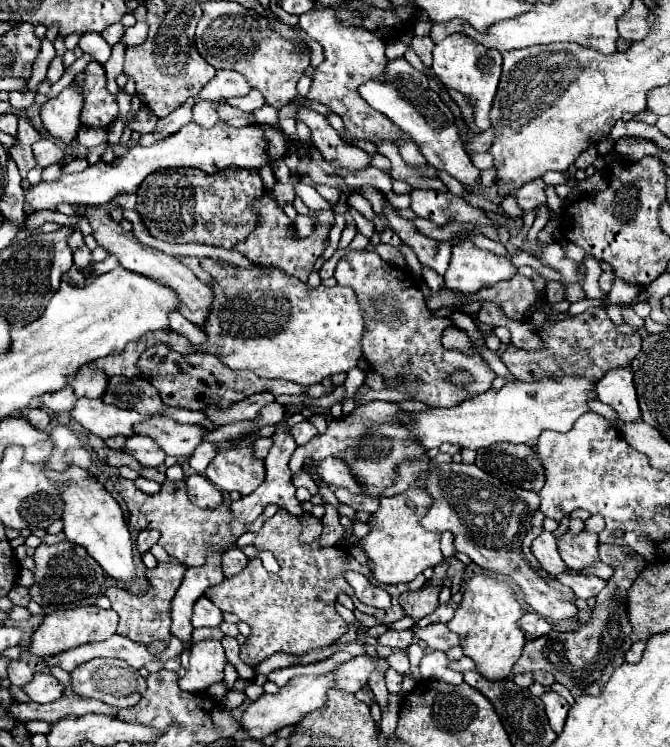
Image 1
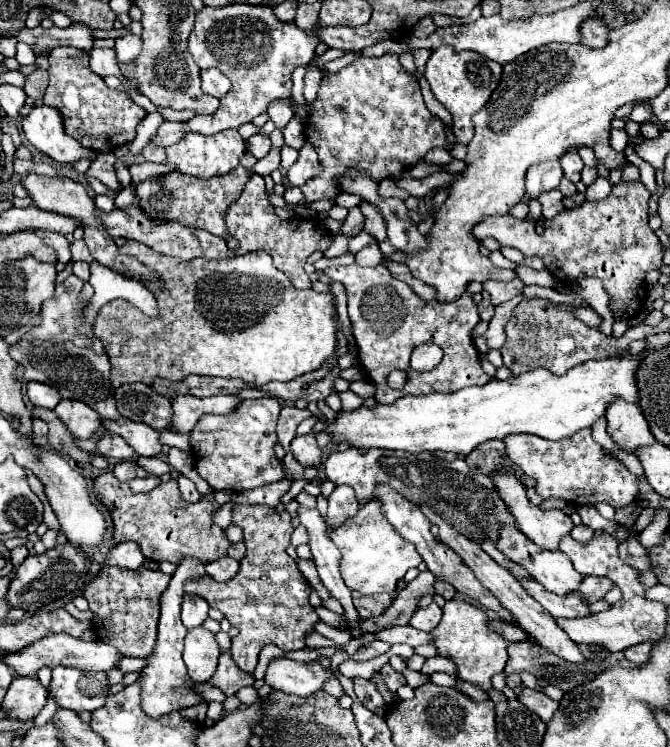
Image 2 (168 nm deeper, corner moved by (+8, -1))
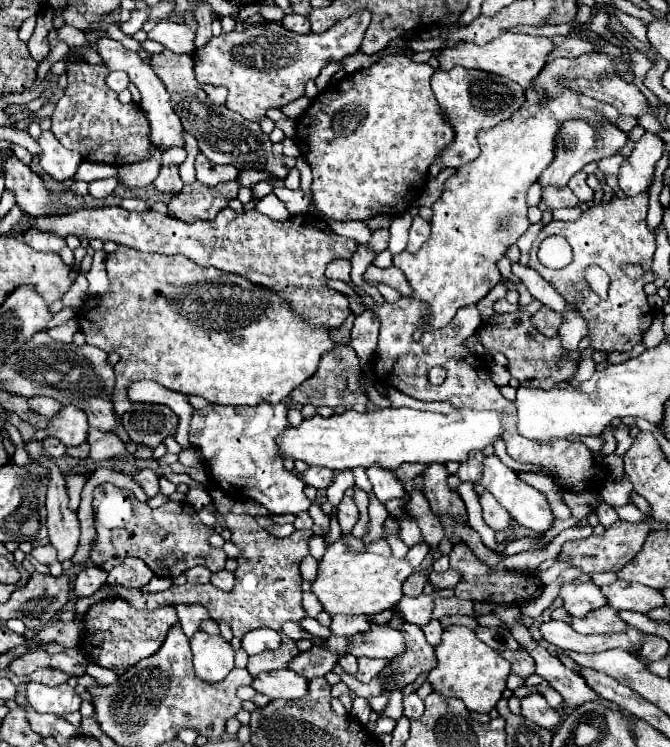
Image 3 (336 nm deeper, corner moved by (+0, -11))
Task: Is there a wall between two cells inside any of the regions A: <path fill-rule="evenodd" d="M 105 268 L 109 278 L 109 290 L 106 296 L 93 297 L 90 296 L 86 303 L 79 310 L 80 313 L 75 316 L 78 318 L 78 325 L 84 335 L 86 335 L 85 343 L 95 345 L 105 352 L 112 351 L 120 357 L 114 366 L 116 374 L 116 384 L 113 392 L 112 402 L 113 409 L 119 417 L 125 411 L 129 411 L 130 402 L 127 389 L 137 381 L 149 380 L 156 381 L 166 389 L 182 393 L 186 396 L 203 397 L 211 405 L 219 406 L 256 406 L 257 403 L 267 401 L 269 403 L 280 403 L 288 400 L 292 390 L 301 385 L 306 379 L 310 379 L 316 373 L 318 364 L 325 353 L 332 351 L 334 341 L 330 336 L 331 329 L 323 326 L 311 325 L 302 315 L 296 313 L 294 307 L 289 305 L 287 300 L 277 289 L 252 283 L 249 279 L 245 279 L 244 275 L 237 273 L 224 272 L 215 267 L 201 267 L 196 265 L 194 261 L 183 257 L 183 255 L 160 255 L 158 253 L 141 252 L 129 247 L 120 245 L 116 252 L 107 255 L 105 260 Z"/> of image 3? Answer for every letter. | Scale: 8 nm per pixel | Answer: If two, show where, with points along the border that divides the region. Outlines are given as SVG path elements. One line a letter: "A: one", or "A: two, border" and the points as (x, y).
A: one

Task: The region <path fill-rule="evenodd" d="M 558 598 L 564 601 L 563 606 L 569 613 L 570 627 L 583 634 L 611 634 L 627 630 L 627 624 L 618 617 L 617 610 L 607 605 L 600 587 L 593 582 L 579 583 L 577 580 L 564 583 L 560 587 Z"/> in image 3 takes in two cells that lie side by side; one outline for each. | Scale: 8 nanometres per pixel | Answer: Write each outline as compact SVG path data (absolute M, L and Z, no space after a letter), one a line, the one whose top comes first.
M577 580L564 583L560 587L558 598L564 601L563 606L569 615L583 618L589 611L604 607L607 604L600 587L593 582L579 583Z
M609 605L589 611L583 618L569 615L570 627L583 634L611 634L627 630L627 624Z

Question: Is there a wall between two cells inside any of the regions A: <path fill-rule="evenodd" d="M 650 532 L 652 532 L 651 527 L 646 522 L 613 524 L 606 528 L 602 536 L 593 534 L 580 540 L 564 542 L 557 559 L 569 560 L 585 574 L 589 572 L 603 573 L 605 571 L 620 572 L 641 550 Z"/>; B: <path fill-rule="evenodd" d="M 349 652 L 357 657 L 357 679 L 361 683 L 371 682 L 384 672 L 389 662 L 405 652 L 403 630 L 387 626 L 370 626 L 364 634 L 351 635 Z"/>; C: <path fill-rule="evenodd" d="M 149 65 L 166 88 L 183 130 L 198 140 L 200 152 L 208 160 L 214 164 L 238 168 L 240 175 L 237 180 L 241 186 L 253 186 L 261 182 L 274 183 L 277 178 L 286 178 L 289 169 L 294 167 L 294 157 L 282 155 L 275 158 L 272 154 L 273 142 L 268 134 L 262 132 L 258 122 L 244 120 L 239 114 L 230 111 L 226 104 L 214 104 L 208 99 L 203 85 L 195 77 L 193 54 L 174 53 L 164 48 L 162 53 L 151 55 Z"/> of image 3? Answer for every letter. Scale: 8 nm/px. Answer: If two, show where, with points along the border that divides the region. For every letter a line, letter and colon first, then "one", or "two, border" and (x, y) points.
A: one
B: two, border (357, 658), (360, 656), (371, 658), (385, 657), (389, 661)
C: two, border (240, 170), (247, 167), (252, 169), (262, 168), (276, 178)

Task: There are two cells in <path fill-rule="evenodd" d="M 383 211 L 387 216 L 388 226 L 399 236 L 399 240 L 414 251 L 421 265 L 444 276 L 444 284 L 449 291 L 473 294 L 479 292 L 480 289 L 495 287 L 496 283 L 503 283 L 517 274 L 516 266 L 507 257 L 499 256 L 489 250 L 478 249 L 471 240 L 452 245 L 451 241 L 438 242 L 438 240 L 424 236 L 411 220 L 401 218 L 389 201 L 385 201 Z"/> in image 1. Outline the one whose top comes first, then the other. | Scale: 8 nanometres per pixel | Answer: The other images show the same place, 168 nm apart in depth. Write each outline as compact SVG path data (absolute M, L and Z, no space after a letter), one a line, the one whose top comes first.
M385 201L383 211L387 216L390 229L399 236L399 240L407 248L414 251L421 265L444 275L450 263L453 246L451 241L438 242L438 240L424 236L416 229L411 220L401 218L389 201Z
M466 240L455 244L451 248L448 269L444 276L444 284L449 291L476 293L480 289L495 287L496 283L512 279L517 274L516 266L507 257L499 256L495 252L478 249L473 241Z

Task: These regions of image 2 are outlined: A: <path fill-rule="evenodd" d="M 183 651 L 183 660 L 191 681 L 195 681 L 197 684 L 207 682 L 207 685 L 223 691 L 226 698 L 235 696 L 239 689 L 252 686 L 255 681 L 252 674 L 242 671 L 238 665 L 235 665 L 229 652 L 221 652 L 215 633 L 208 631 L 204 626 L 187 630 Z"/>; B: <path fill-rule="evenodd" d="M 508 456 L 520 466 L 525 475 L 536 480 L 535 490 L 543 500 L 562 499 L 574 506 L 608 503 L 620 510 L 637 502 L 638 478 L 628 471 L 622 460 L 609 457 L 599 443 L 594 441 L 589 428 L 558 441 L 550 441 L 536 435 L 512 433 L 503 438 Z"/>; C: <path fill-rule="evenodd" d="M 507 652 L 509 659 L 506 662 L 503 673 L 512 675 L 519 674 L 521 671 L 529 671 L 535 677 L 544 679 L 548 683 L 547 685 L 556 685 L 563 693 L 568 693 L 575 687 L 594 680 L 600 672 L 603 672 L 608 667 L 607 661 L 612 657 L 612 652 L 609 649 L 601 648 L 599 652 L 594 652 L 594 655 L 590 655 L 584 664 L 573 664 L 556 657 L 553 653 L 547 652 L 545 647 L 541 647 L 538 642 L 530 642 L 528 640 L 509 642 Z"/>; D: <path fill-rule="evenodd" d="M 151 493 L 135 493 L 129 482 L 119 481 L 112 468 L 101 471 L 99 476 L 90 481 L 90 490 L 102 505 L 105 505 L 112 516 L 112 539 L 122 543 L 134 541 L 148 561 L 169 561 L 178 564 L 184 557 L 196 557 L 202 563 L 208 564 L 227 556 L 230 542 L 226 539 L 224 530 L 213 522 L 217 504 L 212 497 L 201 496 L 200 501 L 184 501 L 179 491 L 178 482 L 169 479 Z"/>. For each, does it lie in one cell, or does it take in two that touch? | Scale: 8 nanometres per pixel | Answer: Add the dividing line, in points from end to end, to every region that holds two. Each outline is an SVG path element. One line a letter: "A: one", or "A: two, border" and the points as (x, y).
A: two, border (221, 652), (218, 656), (215, 670), (206, 681)
B: one
C: one
D: one

